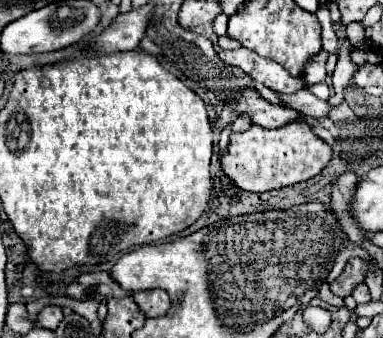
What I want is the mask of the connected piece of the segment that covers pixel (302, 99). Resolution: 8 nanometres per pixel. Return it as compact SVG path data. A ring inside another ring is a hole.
M306 87L300 89L294 95L282 95L282 93L278 93L278 97L280 97L282 105L288 105L290 109L296 109L302 115L310 115L310 117L316 117L316 119L326 117L328 111L330 111L330 105L326 101L316 99Z

